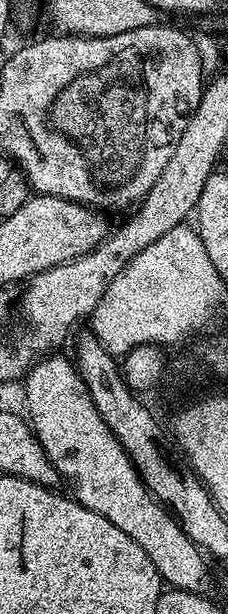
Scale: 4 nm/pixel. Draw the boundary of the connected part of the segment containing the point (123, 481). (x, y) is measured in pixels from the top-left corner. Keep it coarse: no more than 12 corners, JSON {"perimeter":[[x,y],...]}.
{"perimeter":[[75,362],[25,375],[25,417],[76,502],[206,595],[208,559],[139,479]]}

